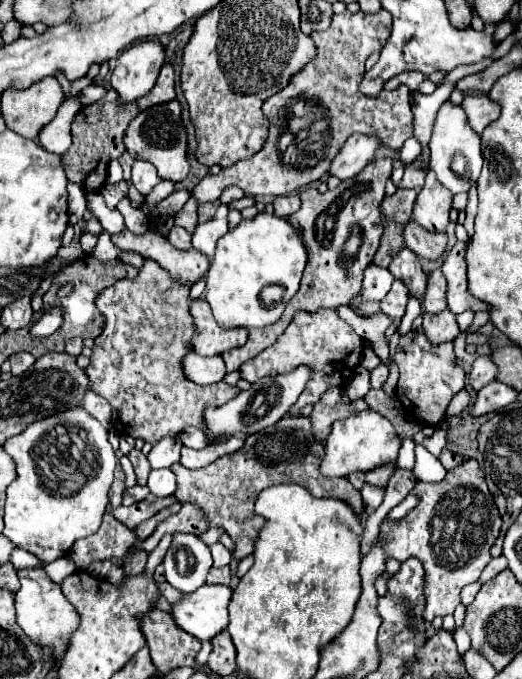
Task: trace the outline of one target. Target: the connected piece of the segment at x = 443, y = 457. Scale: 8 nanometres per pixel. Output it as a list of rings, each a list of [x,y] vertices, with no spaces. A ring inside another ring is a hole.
[[[444,448],[444,450],[440,452],[440,462],[444,464],[444,468],[446,468],[446,470],[452,470],[452,468],[454,468],[454,466],[458,466],[462,460],[464,460],[464,456],[454,454],[454,452],[450,452],[448,448]]]

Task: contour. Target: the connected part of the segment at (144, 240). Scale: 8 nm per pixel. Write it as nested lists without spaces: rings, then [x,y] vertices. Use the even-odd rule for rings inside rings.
[[[130,230],[112,236],[112,242],[116,246],[120,246],[122,250],[132,250],[142,254],[144,258],[152,258],[156,260],[162,268],[166,268],[172,278],[186,282],[186,284],[194,284],[198,278],[206,276],[208,270],[208,256],[198,252],[198,250],[178,250],[174,246],[170,246],[168,238],[164,234],[158,234],[154,230],[134,236]]]

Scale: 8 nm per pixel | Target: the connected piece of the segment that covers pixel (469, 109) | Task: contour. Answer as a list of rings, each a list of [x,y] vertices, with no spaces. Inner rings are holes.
[[[474,94],[464,96],[462,110],[466,110],[468,122],[478,134],[482,134],[482,130],[500,116],[500,106],[496,102],[488,100],[486,96],[474,96]]]

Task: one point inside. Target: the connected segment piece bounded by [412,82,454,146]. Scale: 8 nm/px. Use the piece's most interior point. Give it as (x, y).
(425, 107)

